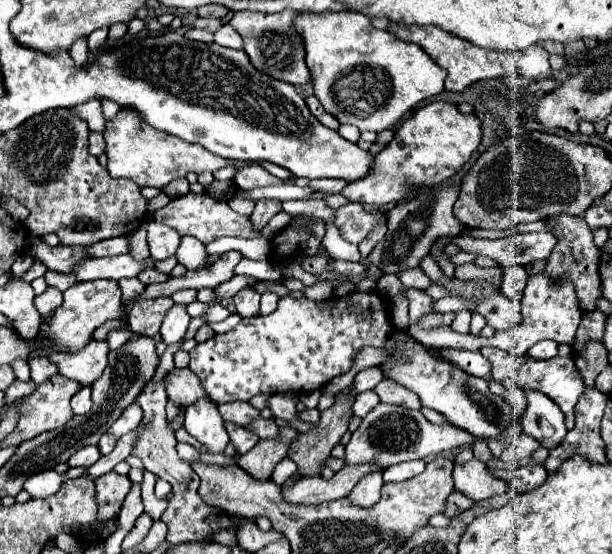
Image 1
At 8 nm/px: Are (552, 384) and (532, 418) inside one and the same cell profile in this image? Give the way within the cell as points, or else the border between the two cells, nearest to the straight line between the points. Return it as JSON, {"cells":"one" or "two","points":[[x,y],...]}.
{"cells":"two","points":[[523,390],[536,389],[538,392],[545,393],[547,397],[550,397],[550,400],[557,403],[558,408],[561,408],[565,417]]}

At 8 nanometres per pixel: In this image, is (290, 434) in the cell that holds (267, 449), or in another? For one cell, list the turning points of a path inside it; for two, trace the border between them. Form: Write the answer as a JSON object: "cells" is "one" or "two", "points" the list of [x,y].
{"cells":"one","points":[[278,441]]}

